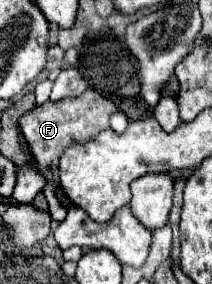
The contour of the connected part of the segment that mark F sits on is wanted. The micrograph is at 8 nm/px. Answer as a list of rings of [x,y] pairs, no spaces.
[[[89,88],[77,98],[63,98],[59,102],[45,102],[41,106],[35,106],[33,110],[25,112],[19,118],[19,126],[21,126],[21,132],[27,140],[27,144],[29,144],[31,154],[33,154],[39,170],[43,170],[43,176],[51,182],[49,190],[53,190],[53,186],[55,186],[55,178],[53,178],[51,168],[57,166],[59,156],[73,142],[89,142],[99,134],[99,130],[107,130],[109,118],[115,112],[117,112],[117,106],[113,100],[109,100]]]

